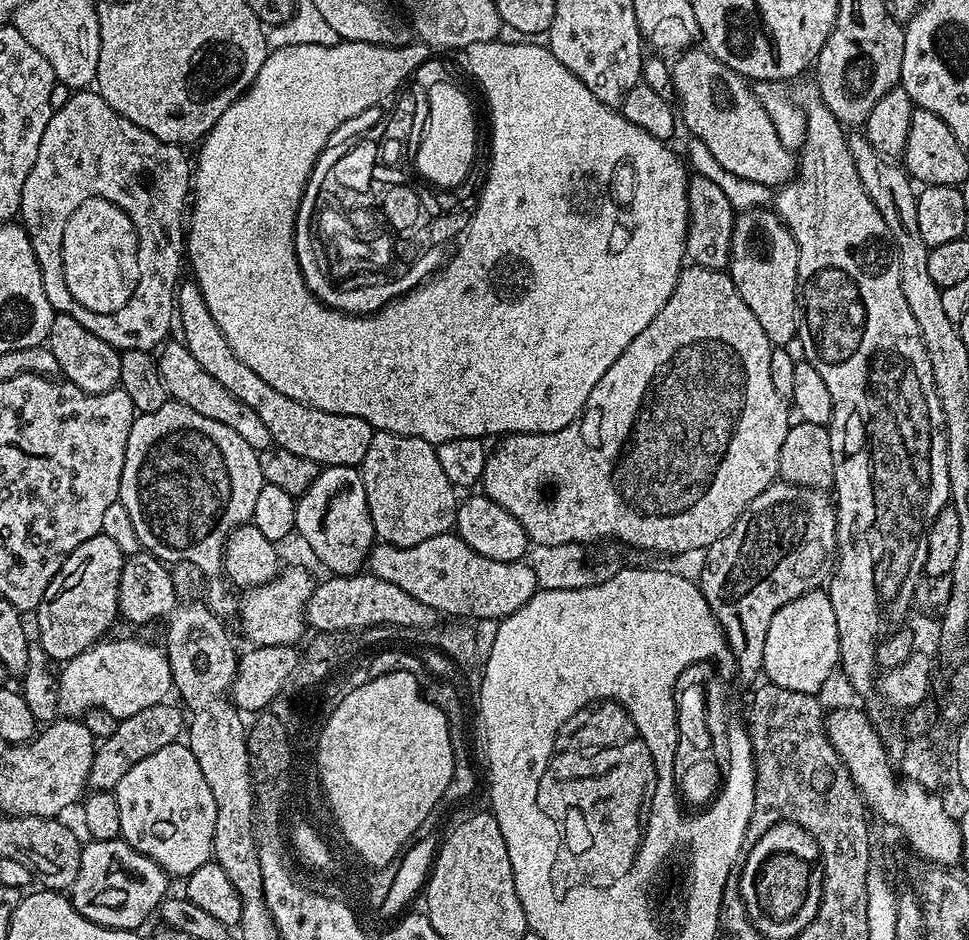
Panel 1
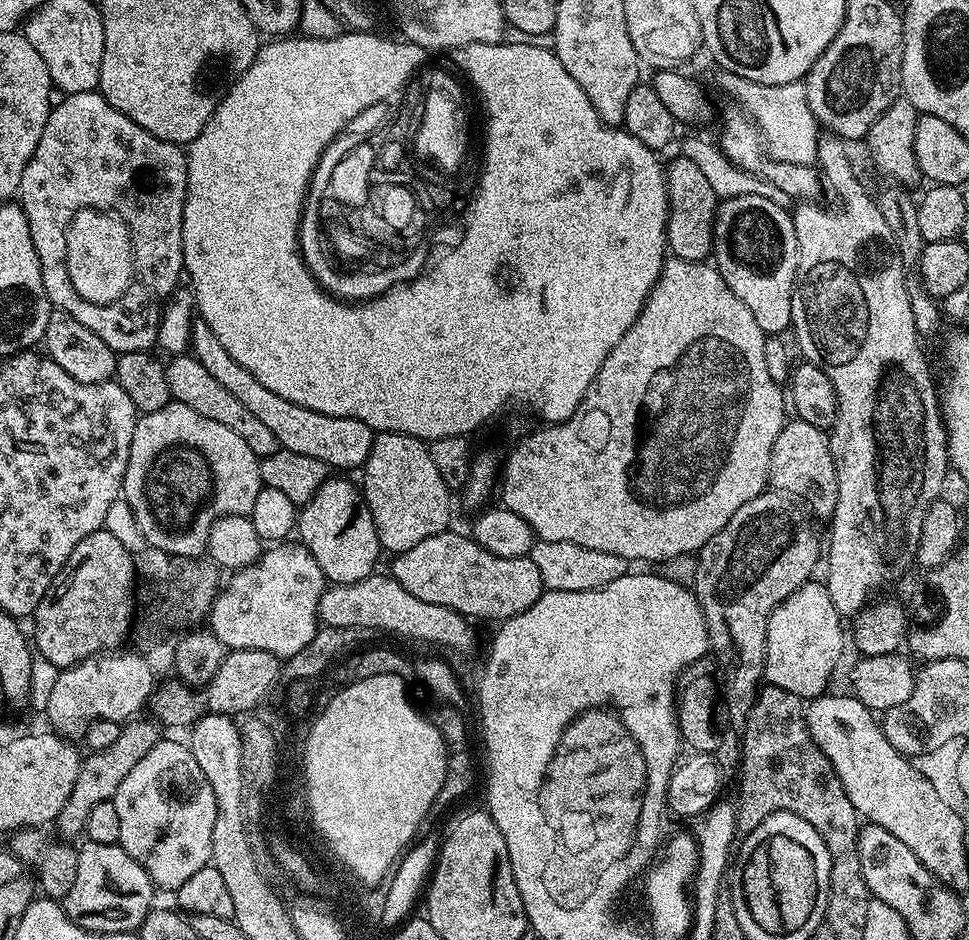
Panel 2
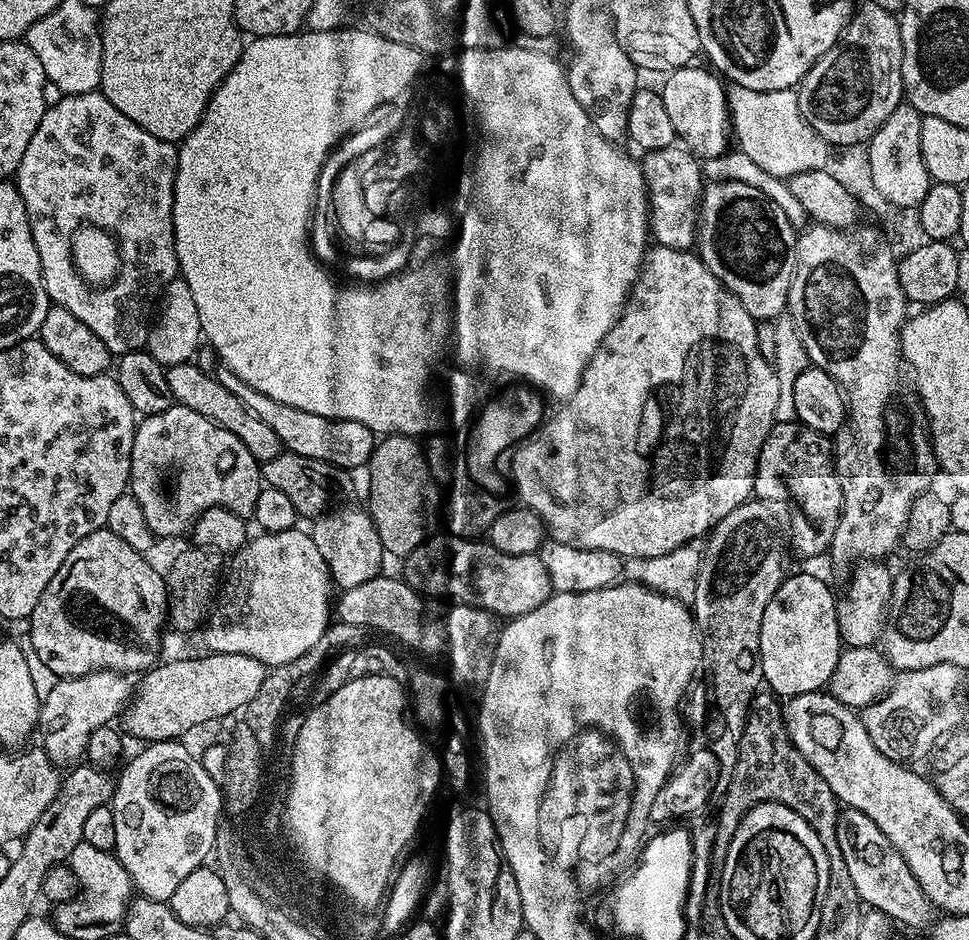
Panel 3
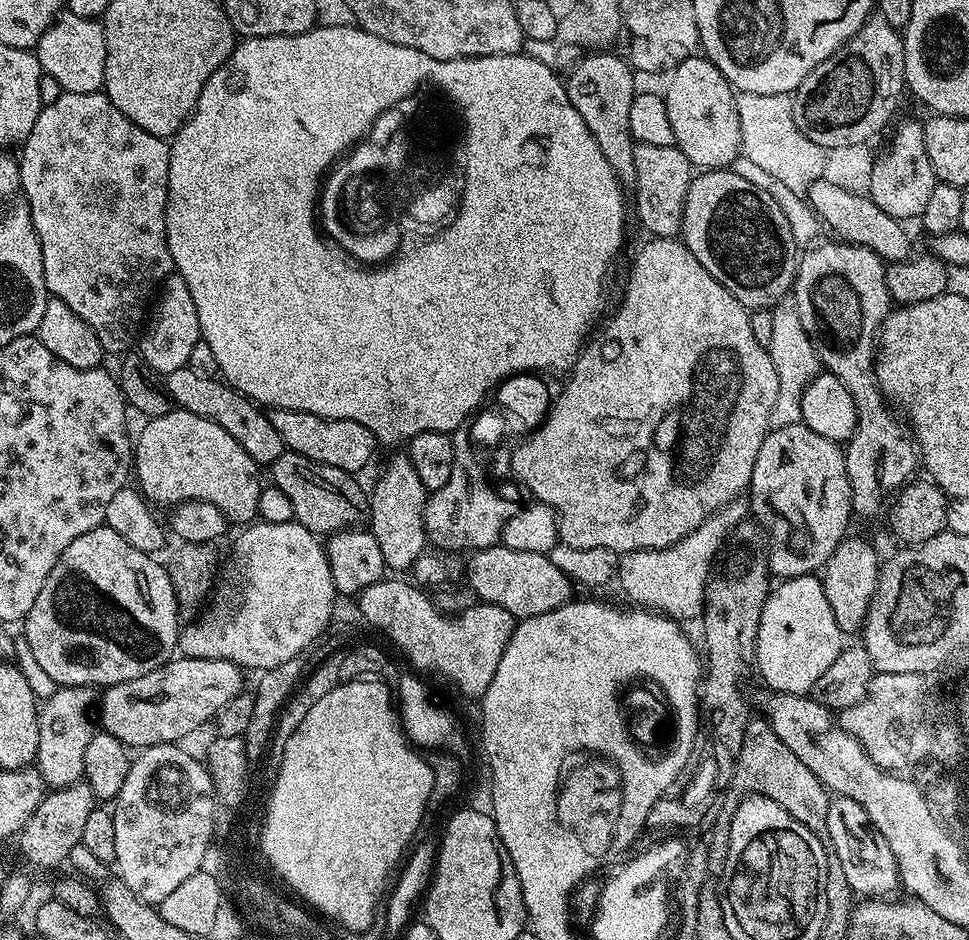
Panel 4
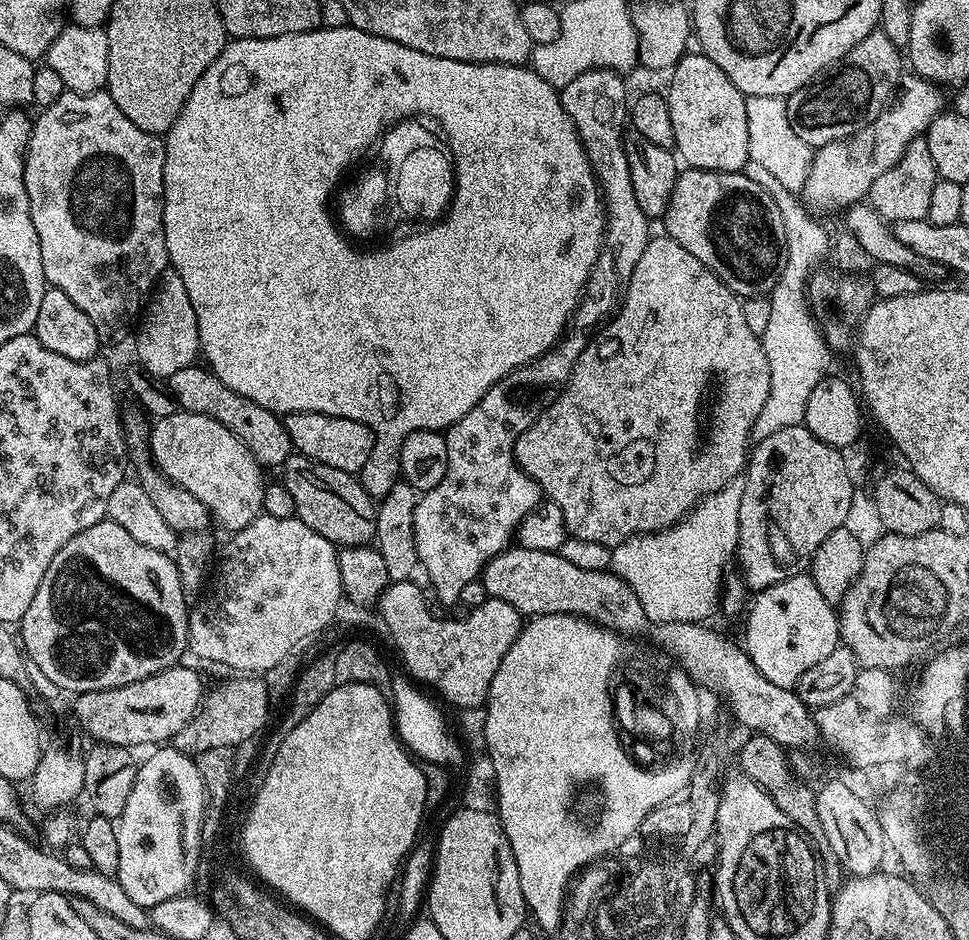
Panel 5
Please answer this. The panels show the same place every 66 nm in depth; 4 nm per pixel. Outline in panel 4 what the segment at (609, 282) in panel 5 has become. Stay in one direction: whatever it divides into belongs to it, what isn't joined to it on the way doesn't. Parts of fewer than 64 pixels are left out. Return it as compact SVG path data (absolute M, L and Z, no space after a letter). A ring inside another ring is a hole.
M612 54L585 55L588 57L573 70L572 77L567 77L566 87L574 110L578 110L578 114L582 114L590 134L594 134L594 142L598 142L598 150L602 150L602 154L610 162L621 185L632 186L636 183L636 175L634 174L634 141L630 134L630 102L638 91L635 80L637 77L634 75L633 67L623 55L621 57L608 55Z

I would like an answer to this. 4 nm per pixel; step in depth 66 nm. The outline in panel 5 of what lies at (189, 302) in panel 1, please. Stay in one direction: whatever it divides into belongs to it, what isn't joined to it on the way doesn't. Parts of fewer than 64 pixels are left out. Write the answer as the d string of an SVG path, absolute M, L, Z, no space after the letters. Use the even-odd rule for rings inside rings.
M290 412L283 417L283 422L286 434L290 434L292 447L299 455L322 462L322 466L334 466L334 470L358 474L376 451L376 436L370 426L354 422L354 418L338 418L317 412Z

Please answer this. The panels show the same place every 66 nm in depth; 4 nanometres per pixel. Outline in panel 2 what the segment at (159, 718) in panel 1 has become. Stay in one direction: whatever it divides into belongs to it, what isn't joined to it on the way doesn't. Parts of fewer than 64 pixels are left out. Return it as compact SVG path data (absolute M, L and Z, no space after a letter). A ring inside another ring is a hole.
M133 718L127 721L118 738L106 749L89 751L81 759L74 788L70 790L66 804L62 806L62 810L54 821L55 831L61 837L73 838L72 836L76 835L79 837L86 826L86 817L90 815L90 810L94 810L94 806L98 806L98 802L113 799L118 786L122 786L122 778L126 778L126 774L130 774L130 770L134 766L138 766L138 762L142 762L142 758L146 758L146 754L150 754L150 750L154 750L154 746L160 743L162 739L161 725L152 718L140 719Z

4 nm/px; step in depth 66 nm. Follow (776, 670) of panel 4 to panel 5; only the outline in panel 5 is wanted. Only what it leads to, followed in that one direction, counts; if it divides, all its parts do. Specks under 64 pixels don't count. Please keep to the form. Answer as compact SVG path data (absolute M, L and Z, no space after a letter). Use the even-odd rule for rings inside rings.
M808 574L791 576L755 593L747 605L747 616L748 621L744 624L742 647L754 662L754 666L766 678L770 678L770 682L774 682L774 686L795 689L802 674L817 665L822 659L829 657L830 652L841 643L837 609L829 600L822 598L822 590L818 590L818 586Z

